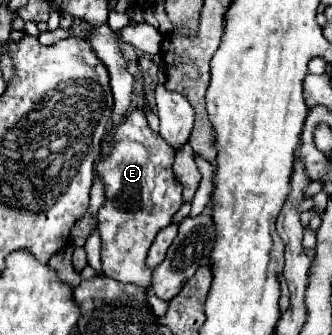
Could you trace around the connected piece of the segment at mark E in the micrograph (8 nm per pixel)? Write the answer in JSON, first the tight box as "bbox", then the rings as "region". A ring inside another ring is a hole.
{"bbox":[93,108,183,288],"region":[[[141,108],[131,110],[123,124],[115,128],[111,146],[109,154],[99,154],[93,168],[105,190],[105,202],[99,208],[97,226],[101,234],[101,270],[117,282],[149,288],[151,270],[145,266],[149,246],[157,232],[171,224],[173,214],[183,204],[183,188],[179,188],[175,176],[171,176],[175,152],[171,152],[165,140],[149,128]]]}

